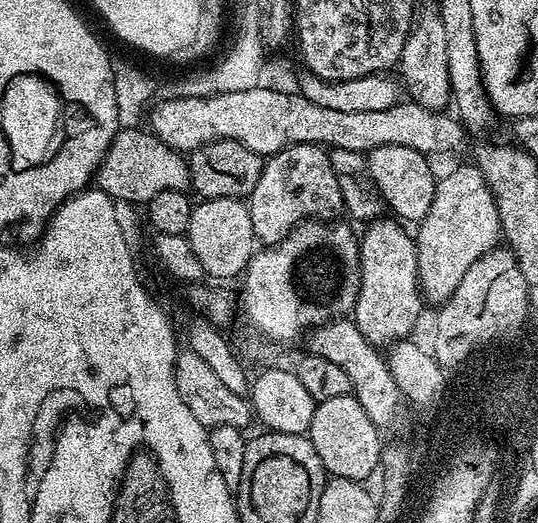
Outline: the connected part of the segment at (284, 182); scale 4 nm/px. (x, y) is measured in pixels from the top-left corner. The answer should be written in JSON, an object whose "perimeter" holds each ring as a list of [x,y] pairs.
{"perimeter":[[[297,143],[286,147],[283,151],[269,156],[263,162],[260,181],[256,181],[256,189],[248,196],[248,206],[252,217],[252,229],[255,240],[262,245],[279,243],[292,228],[299,223],[310,220],[330,221],[335,218],[337,211],[343,210],[342,198],[340,197],[340,181],[336,181],[336,172],[332,169],[330,151],[316,143]]]}

